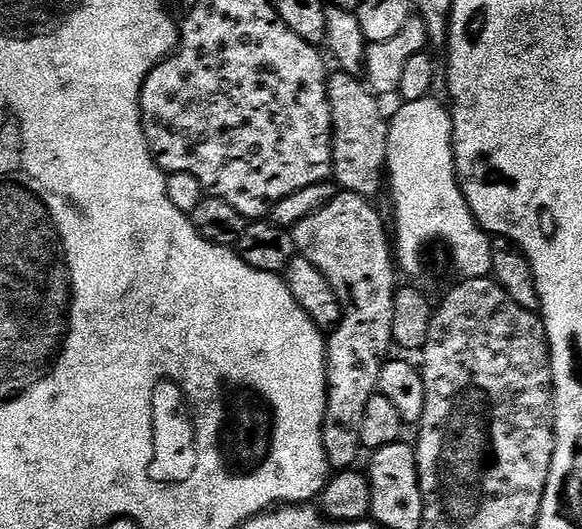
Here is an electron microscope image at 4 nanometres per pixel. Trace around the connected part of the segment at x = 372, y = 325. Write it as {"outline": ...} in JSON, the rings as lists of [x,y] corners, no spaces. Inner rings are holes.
{"outline":[[[340,190],[330,203],[322,206],[322,210],[310,214],[310,218],[302,218],[302,222],[290,229],[297,253],[314,262],[314,266],[318,266],[322,274],[326,274],[326,282],[330,282],[340,303],[340,322],[326,340],[328,405],[322,426],[322,450],[328,459],[328,467],[332,470],[351,469],[355,465],[352,463],[362,455],[362,414],[366,410],[366,402],[377,395],[380,371],[389,359],[388,348],[393,347],[392,322],[398,268],[394,263],[394,248],[390,243],[389,229],[388,232],[384,229],[384,220],[372,204],[375,203],[369,197]]]}

